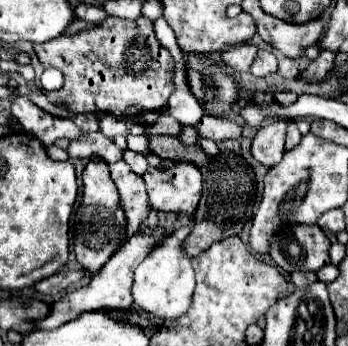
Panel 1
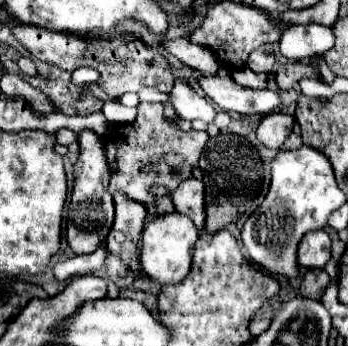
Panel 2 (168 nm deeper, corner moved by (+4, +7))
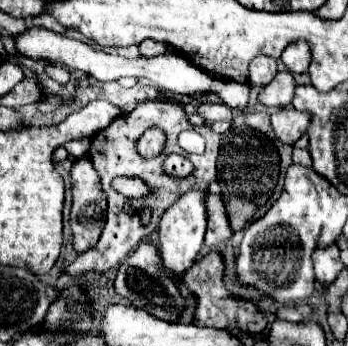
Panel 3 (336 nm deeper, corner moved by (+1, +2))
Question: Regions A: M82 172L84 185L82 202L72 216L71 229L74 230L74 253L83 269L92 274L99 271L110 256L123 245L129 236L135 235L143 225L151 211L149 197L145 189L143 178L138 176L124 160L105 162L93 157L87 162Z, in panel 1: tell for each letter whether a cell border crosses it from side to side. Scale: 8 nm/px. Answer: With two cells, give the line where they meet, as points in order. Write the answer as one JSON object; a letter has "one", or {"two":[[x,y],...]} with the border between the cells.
{"A":{"two":[[107,162],[106,167],[119,193],[120,205],[126,218],[125,233],[128,236]]}}

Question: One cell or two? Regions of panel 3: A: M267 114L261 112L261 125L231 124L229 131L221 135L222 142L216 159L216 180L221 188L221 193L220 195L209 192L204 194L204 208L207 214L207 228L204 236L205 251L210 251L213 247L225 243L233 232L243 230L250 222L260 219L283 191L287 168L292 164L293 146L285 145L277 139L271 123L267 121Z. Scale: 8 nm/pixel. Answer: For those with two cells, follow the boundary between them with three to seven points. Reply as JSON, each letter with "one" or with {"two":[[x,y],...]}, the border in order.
{"A":{"two":[[220,195],[229,228],[232,232]]}}

